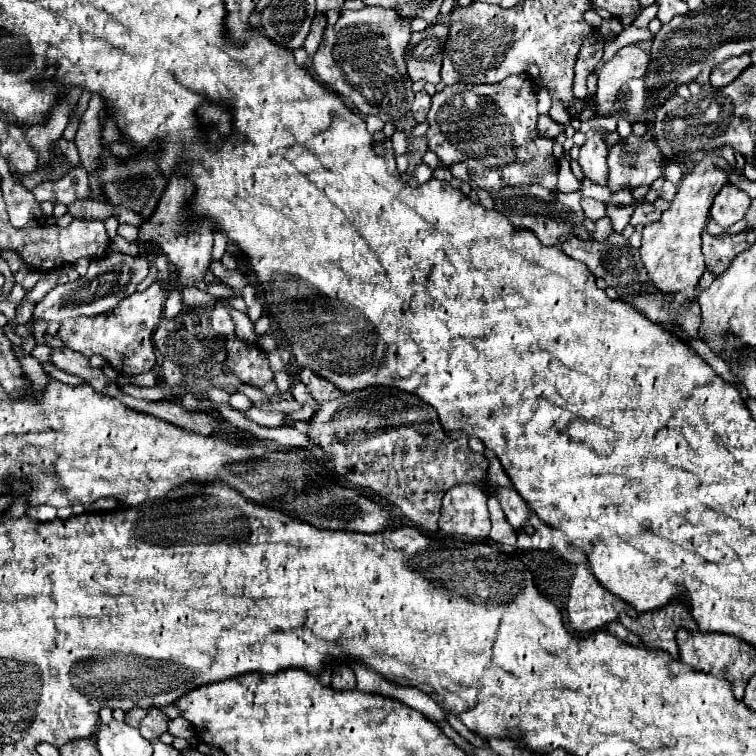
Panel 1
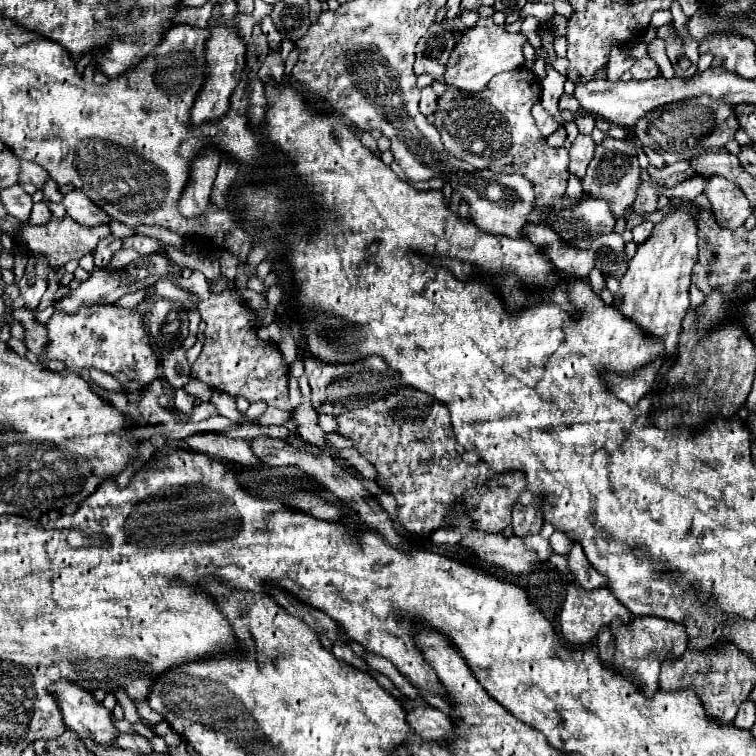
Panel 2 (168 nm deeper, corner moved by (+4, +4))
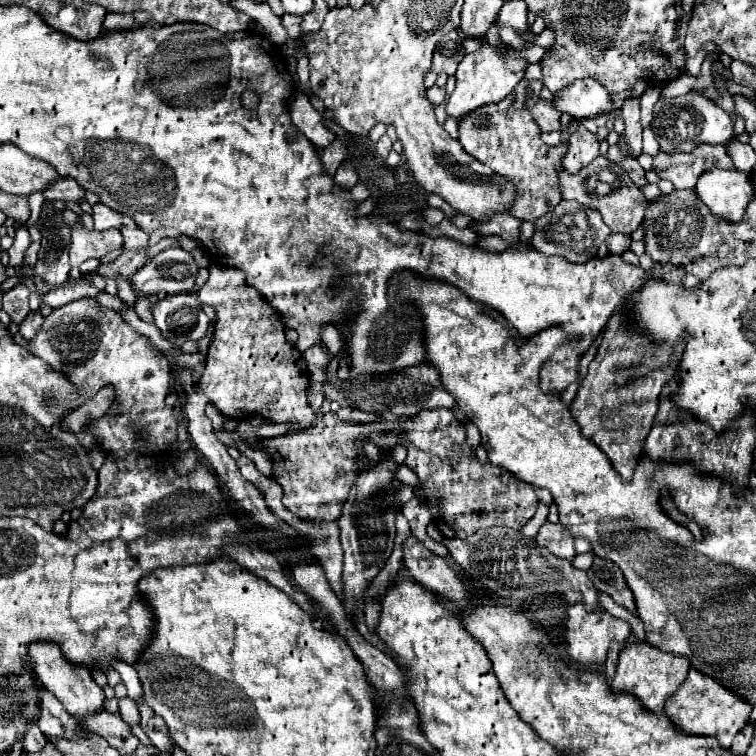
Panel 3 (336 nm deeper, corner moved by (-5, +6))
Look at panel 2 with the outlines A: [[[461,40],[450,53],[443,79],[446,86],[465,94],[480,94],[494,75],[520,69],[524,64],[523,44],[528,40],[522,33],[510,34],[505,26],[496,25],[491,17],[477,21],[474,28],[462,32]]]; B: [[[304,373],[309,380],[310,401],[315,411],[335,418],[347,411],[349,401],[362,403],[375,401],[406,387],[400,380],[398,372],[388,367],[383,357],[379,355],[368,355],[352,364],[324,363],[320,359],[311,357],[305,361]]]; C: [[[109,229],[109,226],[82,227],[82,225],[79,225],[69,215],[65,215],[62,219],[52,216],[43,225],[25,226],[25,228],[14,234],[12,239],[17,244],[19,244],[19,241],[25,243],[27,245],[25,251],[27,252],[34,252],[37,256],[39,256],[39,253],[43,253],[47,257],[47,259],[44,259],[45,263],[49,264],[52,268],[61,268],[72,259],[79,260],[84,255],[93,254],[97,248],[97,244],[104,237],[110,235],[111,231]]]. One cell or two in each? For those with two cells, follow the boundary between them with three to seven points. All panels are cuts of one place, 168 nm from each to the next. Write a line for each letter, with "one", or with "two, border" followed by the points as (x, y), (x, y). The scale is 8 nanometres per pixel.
A: one
B: one
C: one

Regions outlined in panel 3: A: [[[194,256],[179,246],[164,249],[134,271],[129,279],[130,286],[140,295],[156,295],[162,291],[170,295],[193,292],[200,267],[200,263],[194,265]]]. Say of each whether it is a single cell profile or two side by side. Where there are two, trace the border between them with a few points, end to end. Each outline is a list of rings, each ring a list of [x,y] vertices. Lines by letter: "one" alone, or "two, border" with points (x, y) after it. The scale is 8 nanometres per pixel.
A: one

